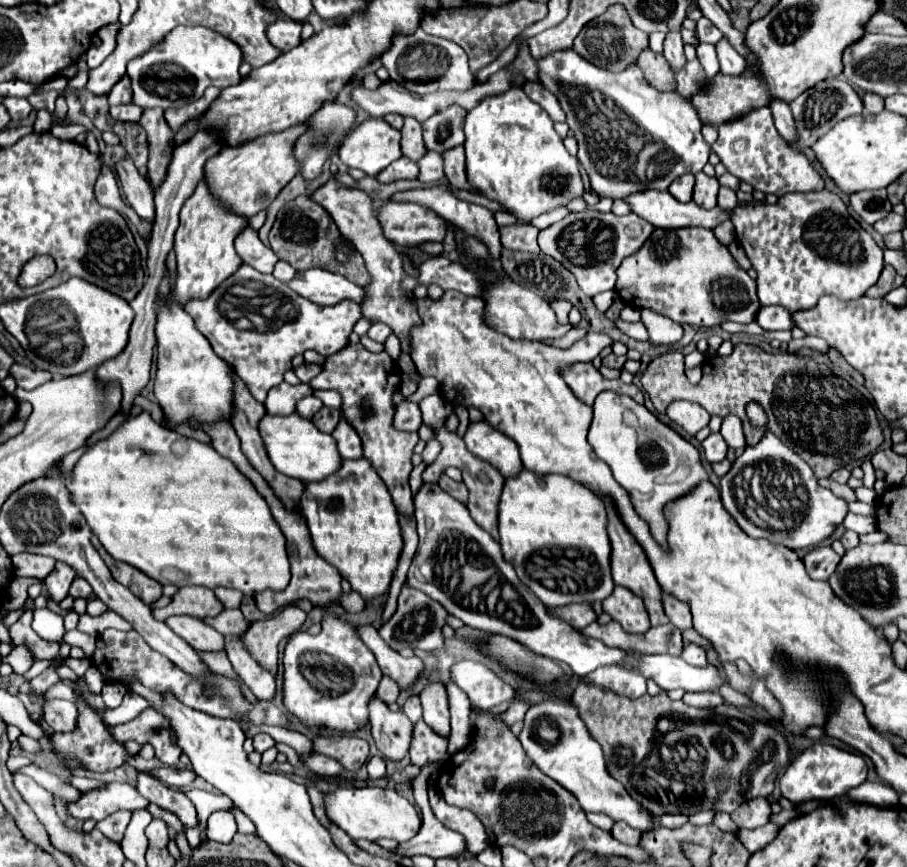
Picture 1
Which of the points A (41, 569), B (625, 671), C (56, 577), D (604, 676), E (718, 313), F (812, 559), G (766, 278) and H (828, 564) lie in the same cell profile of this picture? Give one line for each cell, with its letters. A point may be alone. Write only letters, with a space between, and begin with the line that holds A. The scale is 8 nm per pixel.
A
B D
C
E
F H
G

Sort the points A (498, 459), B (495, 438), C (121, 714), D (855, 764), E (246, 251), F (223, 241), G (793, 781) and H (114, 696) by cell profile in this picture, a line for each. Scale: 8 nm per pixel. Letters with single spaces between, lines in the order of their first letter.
A B
C
D G
E
F
H

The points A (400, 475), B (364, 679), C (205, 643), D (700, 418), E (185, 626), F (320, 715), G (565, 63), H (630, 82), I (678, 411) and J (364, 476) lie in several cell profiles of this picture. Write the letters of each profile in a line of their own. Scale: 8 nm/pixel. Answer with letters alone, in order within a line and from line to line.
A
B F
C E
D I
G H
J

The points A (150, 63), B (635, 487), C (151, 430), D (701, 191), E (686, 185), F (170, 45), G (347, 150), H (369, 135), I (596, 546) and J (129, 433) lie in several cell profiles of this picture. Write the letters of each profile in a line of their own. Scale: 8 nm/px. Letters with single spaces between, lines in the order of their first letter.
A F
B
C J
D
E
G H
I

